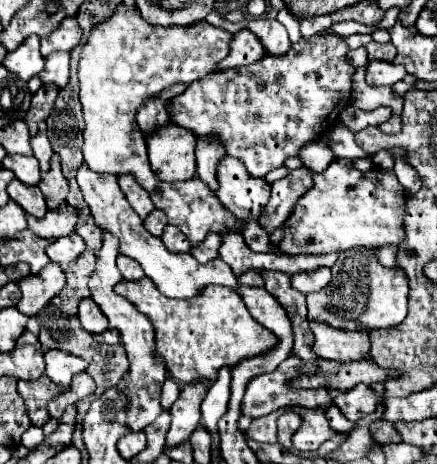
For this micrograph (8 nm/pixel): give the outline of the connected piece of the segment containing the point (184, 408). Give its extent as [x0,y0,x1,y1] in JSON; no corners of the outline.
[166,382,206,444]

